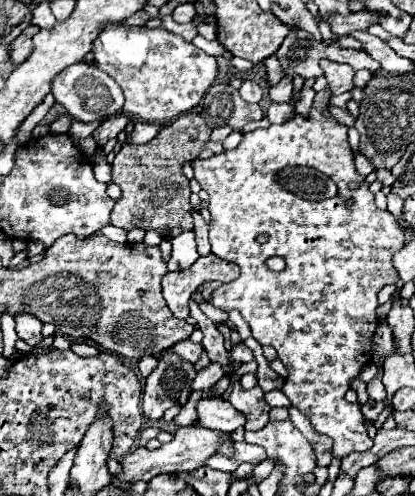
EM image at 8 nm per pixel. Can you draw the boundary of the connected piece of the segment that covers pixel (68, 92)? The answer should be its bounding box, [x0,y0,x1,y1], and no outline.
[51,62,123,122]

